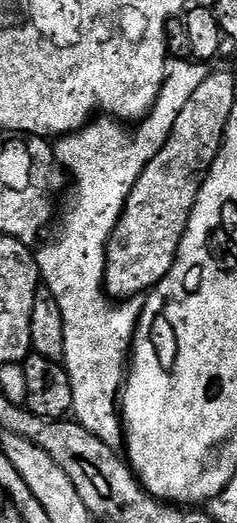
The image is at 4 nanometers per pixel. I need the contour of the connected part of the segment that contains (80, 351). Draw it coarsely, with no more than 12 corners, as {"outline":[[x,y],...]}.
{"outline":[[170,59],[136,126],[55,144],[71,187],[37,268],[63,314],[72,415],[123,444],[142,301],[107,295],[107,242],[205,62]]}

